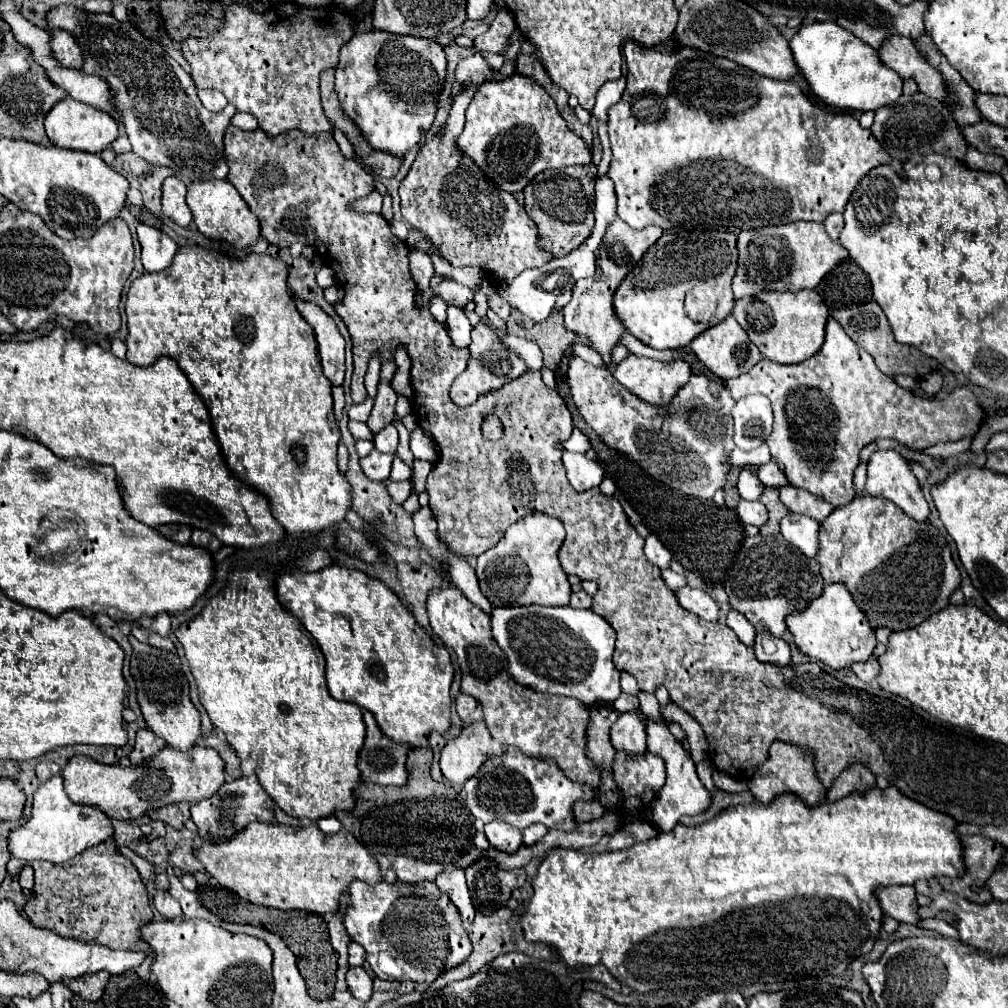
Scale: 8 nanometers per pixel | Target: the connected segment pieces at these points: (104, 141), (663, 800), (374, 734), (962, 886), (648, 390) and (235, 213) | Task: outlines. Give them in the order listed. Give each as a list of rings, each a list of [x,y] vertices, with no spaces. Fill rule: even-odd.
[[[63,98],[57,102],[51,112],[45,116],[45,132],[49,140],[59,146],[59,148],[69,148],[69,150],[83,150],[83,152],[101,152],[105,150],[117,136],[119,136],[119,124],[111,120],[105,112],[87,106],[83,102],[75,102],[73,98]]]
[[[645,722],[645,730],[647,730],[647,746],[651,754],[663,756],[665,764],[667,764],[667,782],[661,788],[657,800],[651,804],[651,820],[653,824],[667,832],[673,830],[673,826],[677,824],[675,820],[679,816],[697,816],[701,812],[705,812],[711,806],[711,792],[701,784],[701,780],[697,778],[695,772],[695,762],[691,758],[691,754],[683,748],[681,742],[677,742],[671,732],[667,730],[665,724],[655,724],[655,722]]]
[[[363,710],[363,720],[367,726],[367,734],[365,734],[363,748],[359,750],[359,762],[357,762],[361,780],[375,782],[381,786],[387,784],[403,786],[407,782],[405,760],[411,748],[387,740],[387,736],[383,736],[379,726],[375,724],[371,712]]]
[[[959,836],[963,844],[965,876],[959,880],[939,878],[939,884],[953,894],[959,894],[977,904],[989,904],[993,900],[985,882],[993,870],[1001,864],[1005,848],[999,842],[991,842],[985,836]]]
[[[629,356],[629,358],[625,358],[621,364],[617,364],[613,368],[613,376],[631,394],[639,396],[639,400],[643,400],[643,402],[647,402],[647,404],[651,404],[655,408],[667,408],[673,402],[673,398],[677,396],[679,388],[683,388],[683,384],[687,384],[687,380],[691,376],[691,368],[683,360],[667,364],[667,362],[659,362],[659,360]]]
[[[207,180],[191,182],[187,186],[187,206],[191,208],[193,222],[197,230],[211,240],[225,240],[235,248],[247,248],[259,240],[259,220],[247,208],[245,200],[239,196],[235,186],[227,180]]]

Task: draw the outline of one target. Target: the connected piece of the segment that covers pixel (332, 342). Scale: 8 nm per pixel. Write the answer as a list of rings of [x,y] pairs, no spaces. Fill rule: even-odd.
[[[297,300],[297,310],[299,314],[313,326],[315,330],[315,340],[317,340],[317,350],[323,366],[323,374],[331,380],[331,384],[339,386],[343,384],[345,376],[345,340],[341,332],[337,330],[335,320],[317,304]]]

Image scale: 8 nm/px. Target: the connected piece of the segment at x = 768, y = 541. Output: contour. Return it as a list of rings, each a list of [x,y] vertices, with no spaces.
[[[759,534],[743,542],[729,570],[725,590],[729,594],[731,608],[741,612],[755,626],[755,632],[769,630],[771,636],[781,636],[787,632],[785,616],[799,610],[795,606],[805,606],[815,600],[823,592],[823,578],[819,576],[817,560],[803,556],[803,552],[793,544],[787,544],[781,534]]]

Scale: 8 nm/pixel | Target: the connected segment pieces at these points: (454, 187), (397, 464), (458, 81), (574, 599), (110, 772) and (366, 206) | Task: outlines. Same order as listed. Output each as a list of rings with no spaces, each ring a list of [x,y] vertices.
[[[467,88],[455,96],[451,114],[447,122],[429,138],[421,148],[411,164],[409,174],[403,178],[399,186],[401,196],[401,214],[403,218],[419,232],[423,232],[429,242],[453,264],[453,266],[477,266],[487,272],[493,284],[509,284],[511,278],[519,276],[525,268],[539,268],[545,262],[549,262],[553,256],[551,252],[543,250],[539,246],[539,232],[535,228],[535,222],[527,216],[525,208],[515,200],[513,194],[503,192],[501,188],[487,182],[483,172],[479,172],[479,166],[465,158],[459,148],[455,148],[457,136],[463,132],[465,124],[465,110],[471,98],[475,96],[479,88]]]
[[[395,458],[393,460],[393,470],[391,470],[391,476],[389,476],[393,482],[403,482],[403,480],[409,480],[411,478],[411,470],[409,466],[401,460],[401,458]]]
[[[473,54],[473,56],[463,58],[459,62],[459,66],[457,66],[457,76],[455,76],[455,84],[453,84],[453,96],[459,90],[467,88],[471,82],[473,84],[485,82],[491,74],[493,74],[493,68],[479,54]]]
[[[579,590],[571,596],[571,606],[573,608],[591,608],[591,604],[593,604],[593,598],[585,590]]]
[[[165,746],[157,756],[141,766],[107,766],[97,764],[89,756],[77,754],[69,758],[61,770],[67,796],[75,804],[99,808],[111,820],[139,820],[149,810],[173,804],[173,802],[201,802],[211,798],[225,782],[225,762],[213,748],[195,746],[189,752],[177,752]]]
[[[373,190],[371,194],[367,194],[365,198],[359,198],[355,200],[355,204],[351,204],[351,210],[355,212],[375,212],[379,214],[381,212],[381,194],[377,190]]]

